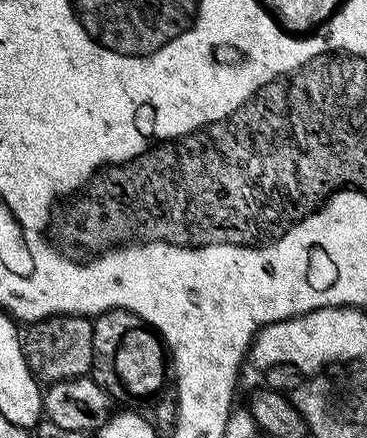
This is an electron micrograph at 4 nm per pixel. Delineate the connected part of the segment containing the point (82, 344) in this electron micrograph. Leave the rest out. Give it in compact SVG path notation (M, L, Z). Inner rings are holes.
M49 316L46 320L38 320L27 325L22 336L24 357L36 379L45 385L57 384L63 380L73 380L91 373L94 358L94 330L92 320L86 316Z

